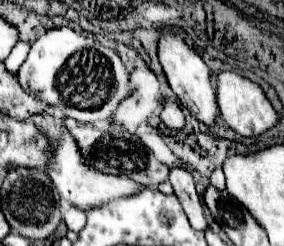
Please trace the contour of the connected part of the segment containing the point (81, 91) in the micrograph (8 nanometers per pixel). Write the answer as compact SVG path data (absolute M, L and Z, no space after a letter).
M70 27L48 29L42 37L38 37L32 43L26 61L18 69L18 79L28 93L48 101L62 115L78 119L80 123L110 119L114 111L134 93L130 69L124 65L120 55Z

